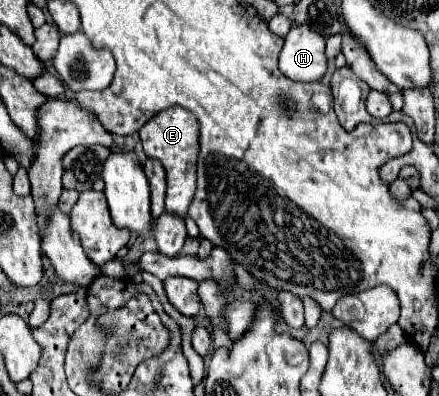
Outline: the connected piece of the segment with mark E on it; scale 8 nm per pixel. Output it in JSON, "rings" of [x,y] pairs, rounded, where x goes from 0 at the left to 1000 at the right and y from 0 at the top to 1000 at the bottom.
{"rings":[[[387,273],[355,288],[342,308],[319,323],[319,354],[337,399],[369,409],[383,449],[378,480],[378,535],[424,551],[428,525],[446,485],[446,399],[451,399],[451,308],[442,288],[415,273]]]}

